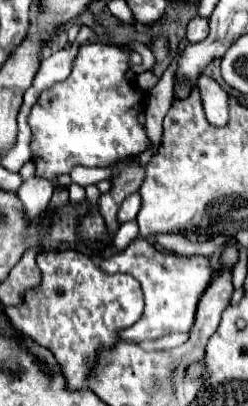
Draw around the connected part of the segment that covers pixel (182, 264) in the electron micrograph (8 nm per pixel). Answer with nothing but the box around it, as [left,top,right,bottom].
[101,238,213,342]

